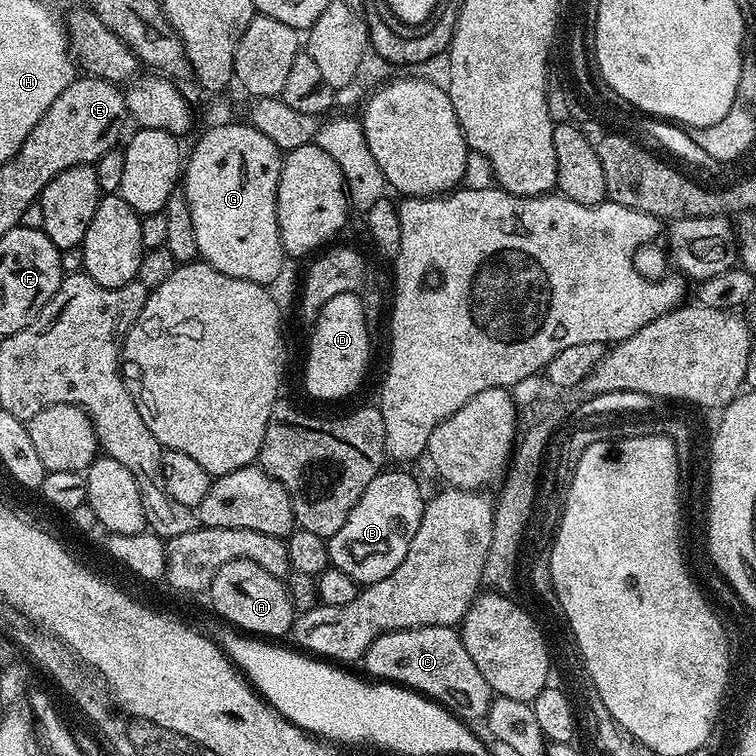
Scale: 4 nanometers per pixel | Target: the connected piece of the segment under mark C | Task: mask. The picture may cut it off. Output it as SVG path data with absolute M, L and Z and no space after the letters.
M422 626L397 632L383 632L364 651L362 665L369 677L411 688L435 700L465 722L483 721L493 698L492 687L482 678L482 670L474 666L474 658L466 654L455 627Z

